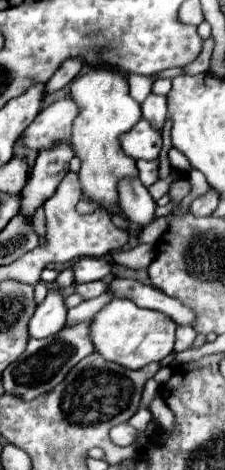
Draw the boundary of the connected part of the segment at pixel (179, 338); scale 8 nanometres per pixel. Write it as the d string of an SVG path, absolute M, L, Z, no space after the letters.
M176 325L176 343L174 343L174 349L176 351L186 351L192 345L194 337L196 337L196 331L192 327Z

